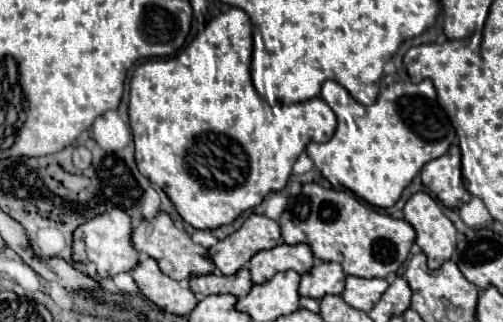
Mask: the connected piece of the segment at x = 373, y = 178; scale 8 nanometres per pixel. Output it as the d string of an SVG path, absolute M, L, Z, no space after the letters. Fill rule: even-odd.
M385 76L383 82L375 104L363 106L341 84L327 80L321 88L321 98L337 114L339 124L329 142L309 142L307 154L317 170L325 168L341 186L371 206L391 208L423 164L447 152L455 130L437 104L437 92L431 80L413 84L405 78L393 80L393 76Z

